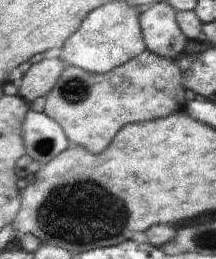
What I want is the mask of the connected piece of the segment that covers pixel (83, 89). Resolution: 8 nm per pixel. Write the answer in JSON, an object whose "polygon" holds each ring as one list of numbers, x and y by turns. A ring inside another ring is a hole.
{"polygon":[[146,50,106,74,67,65,55,88,46,96,43,112,60,124,71,146,84,146,92,154,100,154,126,124,158,120,186,109,182,72,174,60]]}

